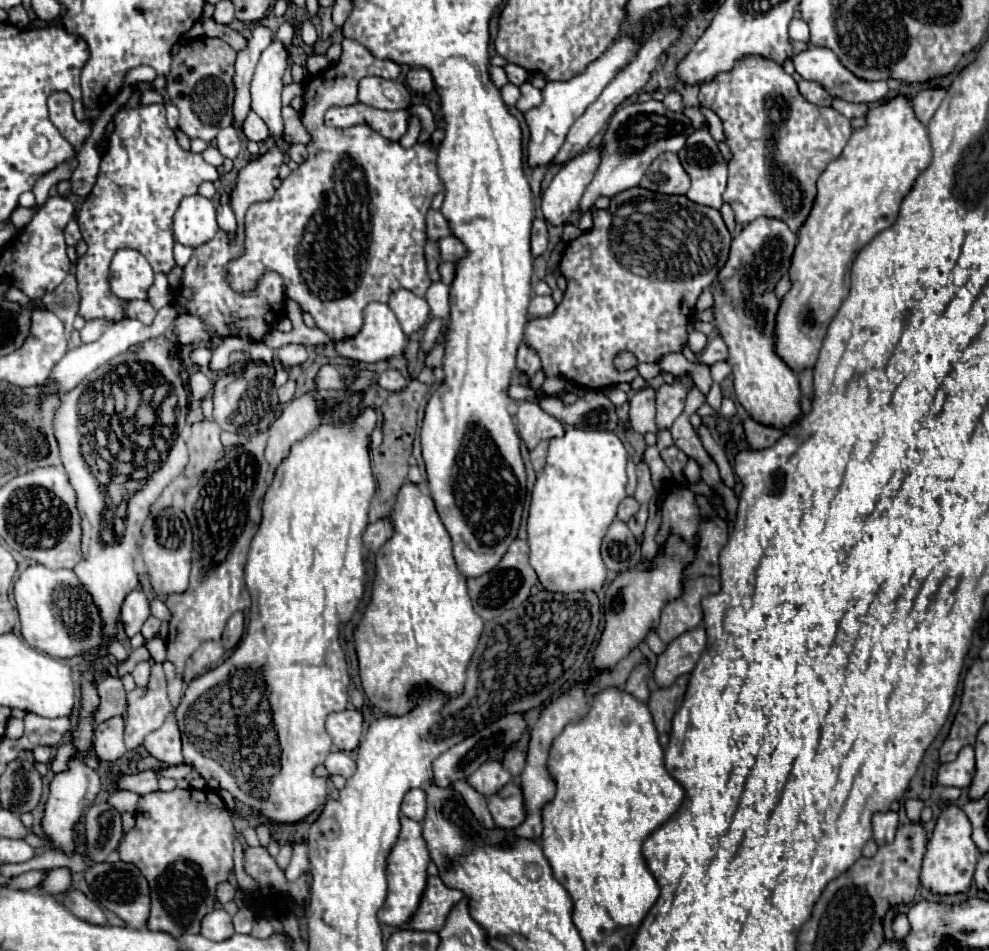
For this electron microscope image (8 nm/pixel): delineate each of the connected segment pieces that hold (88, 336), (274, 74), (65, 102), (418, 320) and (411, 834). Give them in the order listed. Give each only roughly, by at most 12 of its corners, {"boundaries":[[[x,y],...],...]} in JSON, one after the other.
{"boundaries":[[[91,320],[81,330],[83,342],[93,342],[101,336],[107,320]],[[271,42],[255,68],[251,108],[283,132],[281,90],[289,50]],[[67,92],[51,94],[51,122],[79,150],[91,134]],[[409,290],[389,298],[403,332],[411,336],[429,320],[425,298]],[[401,816],[387,858],[379,920],[405,926],[419,906],[429,850],[421,824]]]}

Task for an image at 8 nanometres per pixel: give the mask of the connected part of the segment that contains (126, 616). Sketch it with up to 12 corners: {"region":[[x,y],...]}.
{"region":[[133,590],[121,608],[125,634],[137,634],[151,616],[149,600]]}

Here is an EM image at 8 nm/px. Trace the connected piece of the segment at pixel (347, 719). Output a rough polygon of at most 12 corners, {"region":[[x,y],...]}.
{"region":[[359,710],[327,716],[325,728],[339,750],[353,752],[363,734]]}

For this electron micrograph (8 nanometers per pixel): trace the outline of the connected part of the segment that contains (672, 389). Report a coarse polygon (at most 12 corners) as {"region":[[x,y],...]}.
{"region":[[689,374],[657,390],[657,426],[671,428],[695,382]]}

